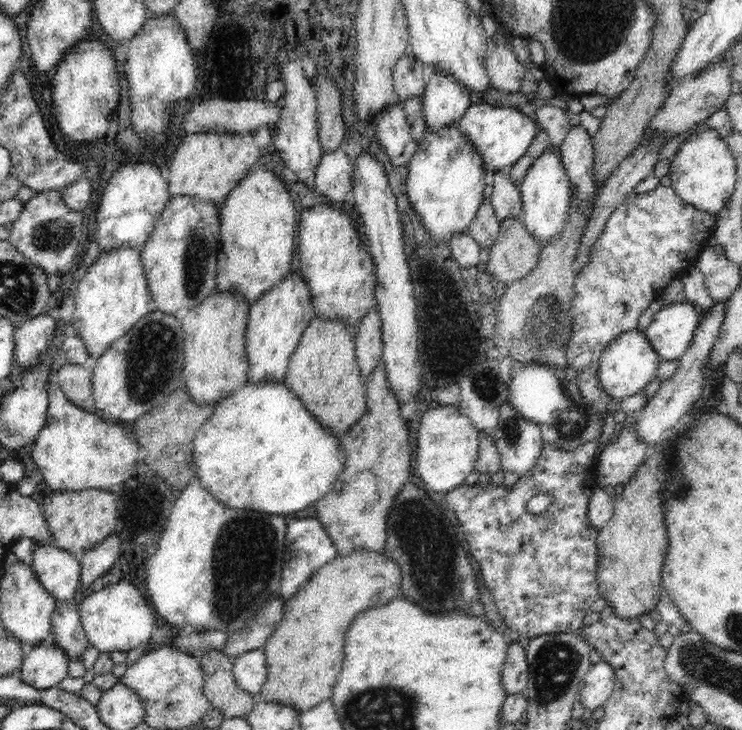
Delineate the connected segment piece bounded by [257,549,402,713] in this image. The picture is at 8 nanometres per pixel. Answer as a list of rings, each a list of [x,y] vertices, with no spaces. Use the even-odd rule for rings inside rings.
[[[362,549],[348,555],[337,556],[327,566],[320,568],[283,604],[282,620],[263,646],[268,672],[257,699],[262,699],[266,703],[292,707],[300,713],[331,699],[332,688],[336,684],[336,676],[340,672],[342,658],[344,658],[344,654],[342,654],[344,634],[348,632],[348,628],[358,612],[366,610],[370,606],[374,608],[374,606],[386,604],[390,598],[398,596],[400,578],[402,578],[400,566],[394,560],[390,560],[384,553]]]

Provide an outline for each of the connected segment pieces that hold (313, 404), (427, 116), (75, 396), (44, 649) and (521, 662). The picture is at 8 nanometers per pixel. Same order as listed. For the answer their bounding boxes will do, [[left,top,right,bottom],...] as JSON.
[[284,315,367,438],[423,70,470,132],[56,364,93,412],[19,640,69,690],[501,642,528,695]]

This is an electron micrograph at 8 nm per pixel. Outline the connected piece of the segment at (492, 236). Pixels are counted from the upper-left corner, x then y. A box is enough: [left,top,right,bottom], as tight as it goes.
[467,199,500,248]

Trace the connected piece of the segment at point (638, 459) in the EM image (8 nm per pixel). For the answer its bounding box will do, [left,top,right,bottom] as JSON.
[595,423,647,486]

